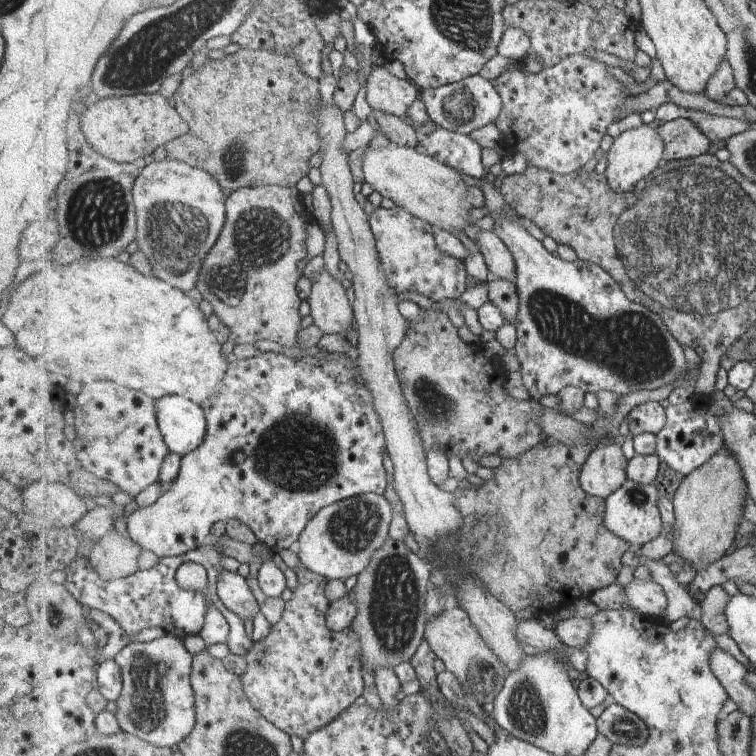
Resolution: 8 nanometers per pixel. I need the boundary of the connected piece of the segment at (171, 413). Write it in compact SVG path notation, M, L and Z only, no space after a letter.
M181 395L159 398L158 424L171 453L182 458L198 450L208 432L206 412L201 405Z

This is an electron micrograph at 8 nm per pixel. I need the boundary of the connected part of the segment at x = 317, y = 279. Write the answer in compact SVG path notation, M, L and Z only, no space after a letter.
M318 269L312 280L309 300L314 325L323 334L337 334L348 341L354 321L354 309L345 286L332 278L327 270Z

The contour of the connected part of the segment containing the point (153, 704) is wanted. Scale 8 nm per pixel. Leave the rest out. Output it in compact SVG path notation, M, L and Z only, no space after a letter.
M166 634L147 643L131 642L115 657L122 667L123 691L115 702L122 731L157 747L179 746L198 722L196 697L190 682L194 656L185 650L183 638Z

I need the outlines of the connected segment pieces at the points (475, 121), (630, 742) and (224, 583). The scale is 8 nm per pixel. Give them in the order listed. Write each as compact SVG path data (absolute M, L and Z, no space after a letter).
M480 75L420 92L420 100L425 102L429 119L437 127L440 126L461 135L470 135L476 129L496 123L502 114L502 96L495 90L491 81L483 79Z
M618 703L607 705L598 718L598 730L611 743L625 746L643 746L651 736L647 724Z
M224 570L218 583L218 594L226 609L243 620L253 619L259 612L262 613L262 606L259 606L255 594L241 574Z

